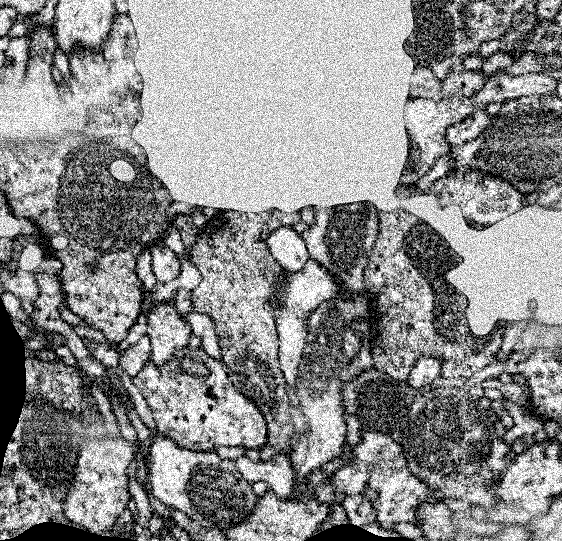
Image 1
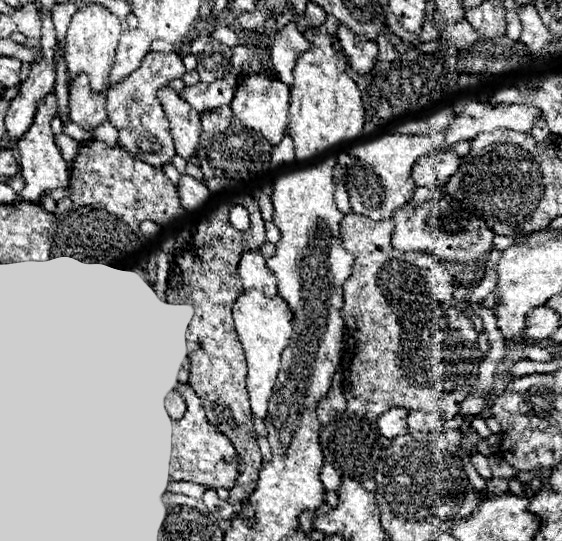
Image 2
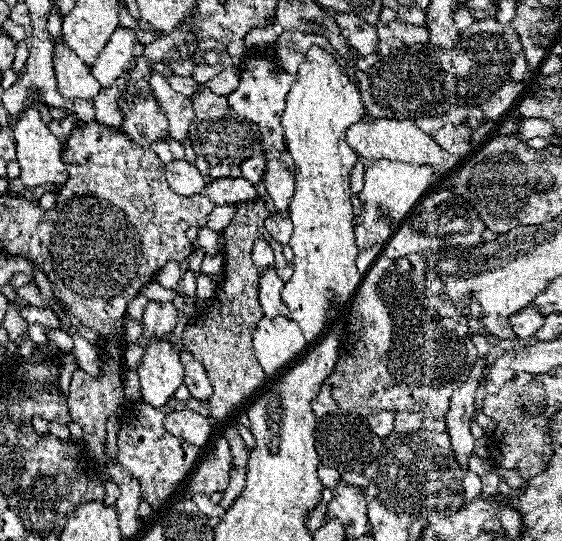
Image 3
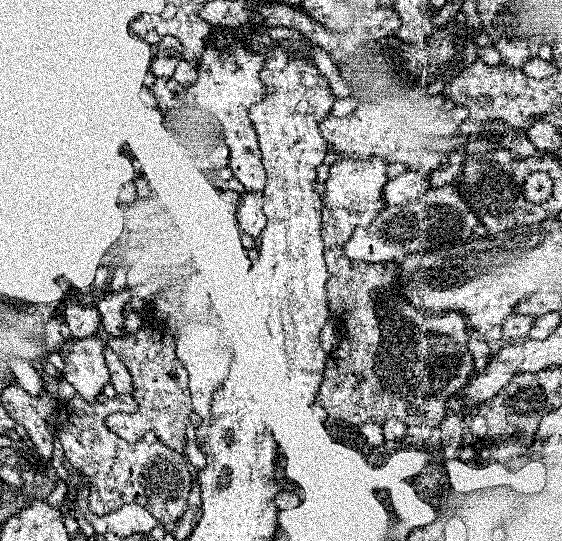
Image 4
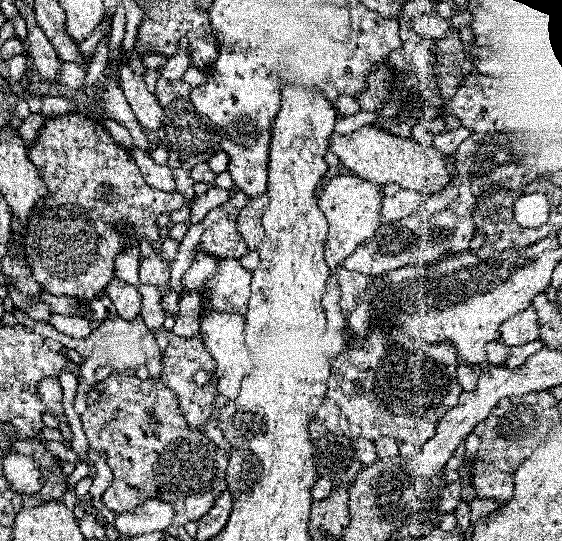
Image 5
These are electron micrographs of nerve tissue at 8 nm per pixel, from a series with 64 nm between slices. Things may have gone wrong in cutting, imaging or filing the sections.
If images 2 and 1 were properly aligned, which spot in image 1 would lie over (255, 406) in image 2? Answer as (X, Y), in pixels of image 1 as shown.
(283, 369)

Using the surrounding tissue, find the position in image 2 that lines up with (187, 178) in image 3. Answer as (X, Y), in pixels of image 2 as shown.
(192, 197)

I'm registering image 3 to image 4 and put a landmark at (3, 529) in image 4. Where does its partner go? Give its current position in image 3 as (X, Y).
(58, 536)

